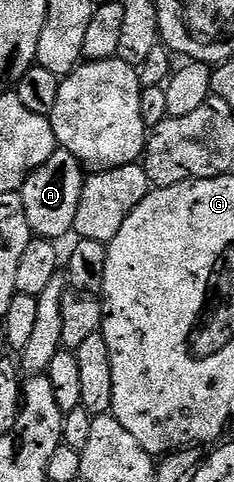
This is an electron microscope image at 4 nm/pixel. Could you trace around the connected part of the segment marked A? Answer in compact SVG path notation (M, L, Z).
M58 149L24 183L23 196L26 205L26 221L30 221L33 236L60 241L67 231L74 228L74 217L78 213L78 201L82 197L85 168L71 153Z

